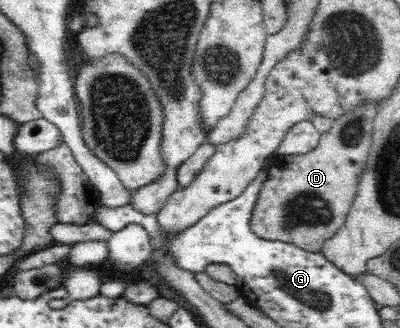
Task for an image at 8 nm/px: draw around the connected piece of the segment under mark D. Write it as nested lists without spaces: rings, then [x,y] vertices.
[[[363,98],[333,118],[331,127],[320,134],[317,147],[301,155],[277,157],[253,213],[253,232],[270,242],[295,244],[305,251],[320,253],[323,244],[343,227],[382,101]]]

